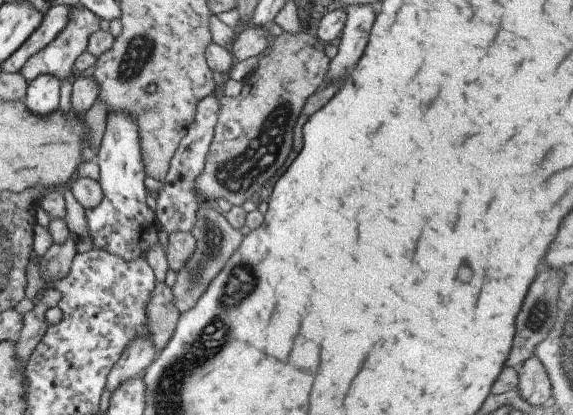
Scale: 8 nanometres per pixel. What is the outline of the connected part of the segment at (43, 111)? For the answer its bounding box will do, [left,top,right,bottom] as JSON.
[22,75,60,117]

